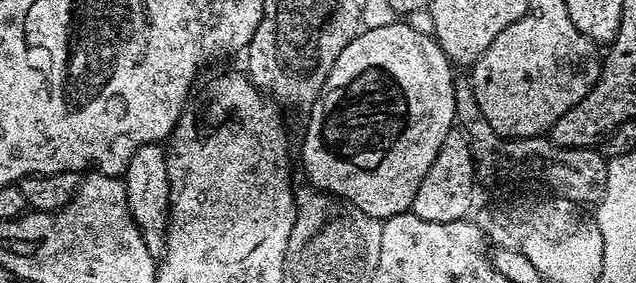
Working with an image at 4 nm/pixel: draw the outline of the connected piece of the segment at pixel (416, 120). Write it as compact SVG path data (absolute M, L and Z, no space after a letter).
M407 23L365 28L353 41L346 43L342 55L334 59L320 98L311 105L308 115L300 157L304 160L304 173L311 188L354 203L354 207L371 217L387 219L409 212L414 195L418 195L418 186L426 171L430 171L430 163L434 163L434 155L438 155L446 135L454 129L454 66L440 50L435 36L414 31Z

